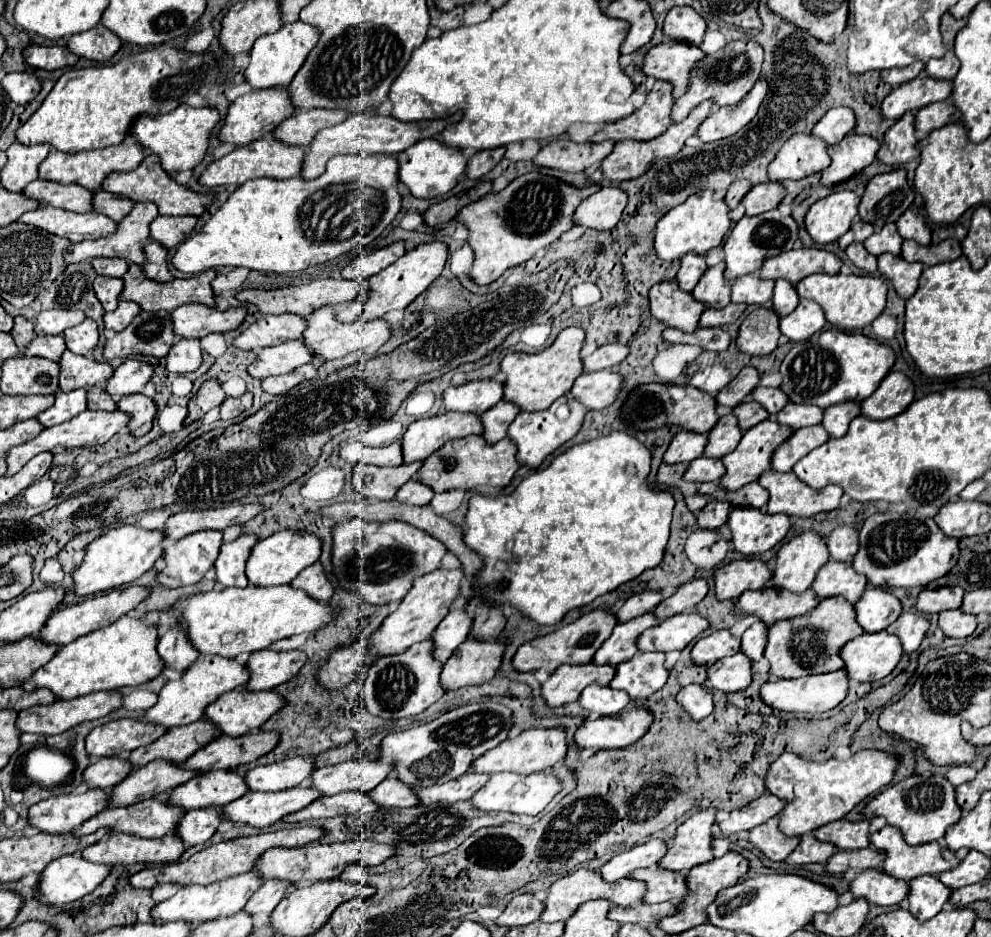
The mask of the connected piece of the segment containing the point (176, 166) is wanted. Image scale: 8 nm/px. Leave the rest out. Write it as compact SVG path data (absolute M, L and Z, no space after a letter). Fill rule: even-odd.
M179 105L175 111L165 115L143 115L137 117L131 125L131 133L143 147L157 153L161 157L161 165L167 173L179 173L185 169L197 167L209 151L209 141L213 137L215 127L219 125L221 117L217 109L211 107L191 107Z

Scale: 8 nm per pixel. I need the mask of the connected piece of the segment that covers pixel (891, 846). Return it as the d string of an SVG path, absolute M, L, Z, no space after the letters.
M885 825L881 831L873 833L871 835L871 845L877 847L877 849L885 849L887 853L887 859L885 859L885 865L883 865L883 871L897 877L897 879L903 879L903 881L911 881L919 875L939 875L943 871L949 871L949 869L955 869L961 859L951 853L949 849L945 849L943 845L939 843L921 843L921 845L909 845L901 833L901 829L893 827L893 825Z

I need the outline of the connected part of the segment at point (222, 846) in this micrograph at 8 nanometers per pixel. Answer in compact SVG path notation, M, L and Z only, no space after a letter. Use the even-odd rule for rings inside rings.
M291 827L291 829L281 829L281 831L263 833L263 835L255 835L255 837L241 837L241 839L233 839L233 841L225 841L225 843L217 843L217 845L211 845L207 849L201 849L199 853L195 853L187 861L175 861L175 863L143 869L143 871L135 873L129 879L129 883L135 889L153 889L153 887L163 885L163 883L175 883L175 885L183 885L183 887L185 885L211 885L211 883L247 873L253 867L255 857L259 857L259 853L263 853L267 849L303 847L311 841L317 841L321 835L323 835L323 831L315 829L315 827Z

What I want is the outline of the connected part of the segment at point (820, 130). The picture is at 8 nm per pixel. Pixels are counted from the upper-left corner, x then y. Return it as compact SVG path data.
M833 107L829 109L821 121L813 127L811 135L825 141L827 145L839 143L847 133L851 133L855 127L855 115L847 107Z

